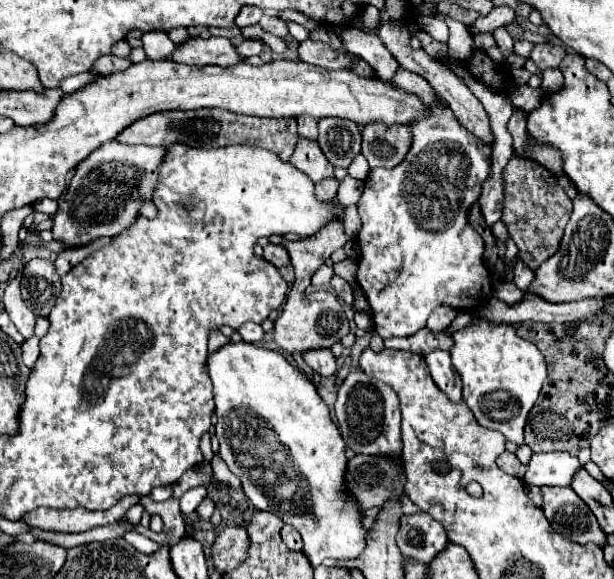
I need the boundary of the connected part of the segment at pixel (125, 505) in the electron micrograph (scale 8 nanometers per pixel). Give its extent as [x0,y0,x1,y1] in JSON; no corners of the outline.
[22,496,138,532]

